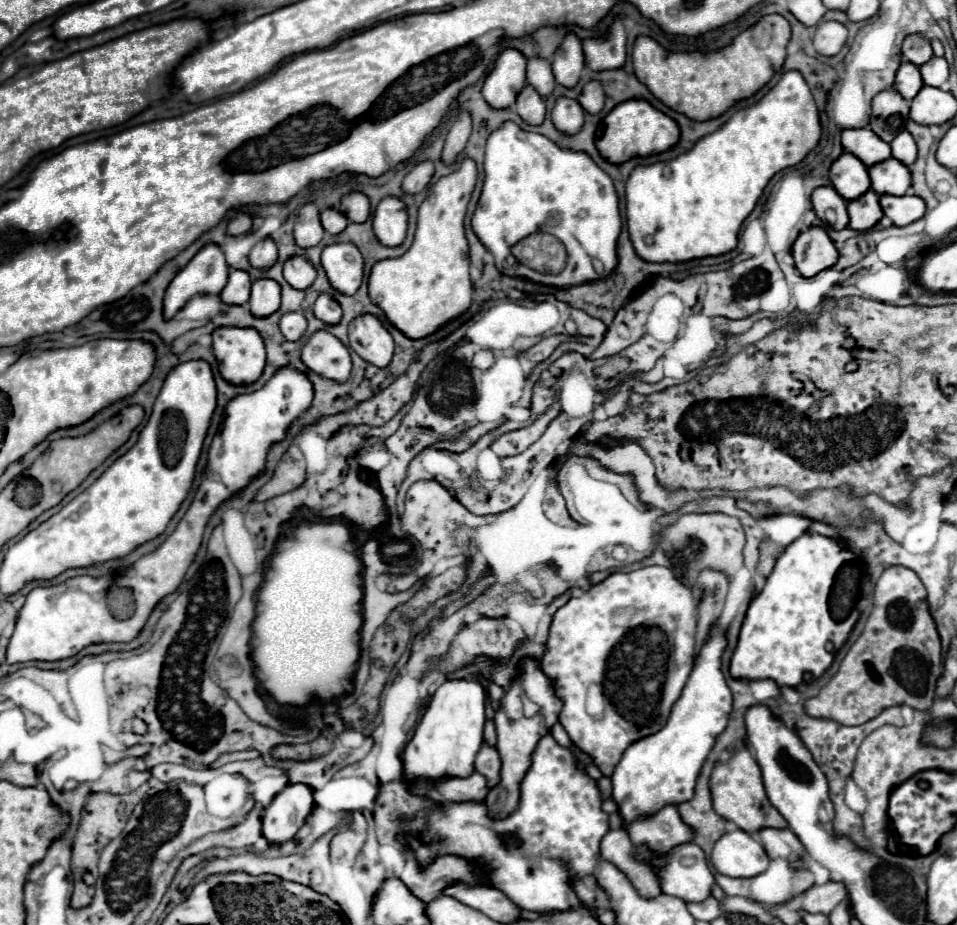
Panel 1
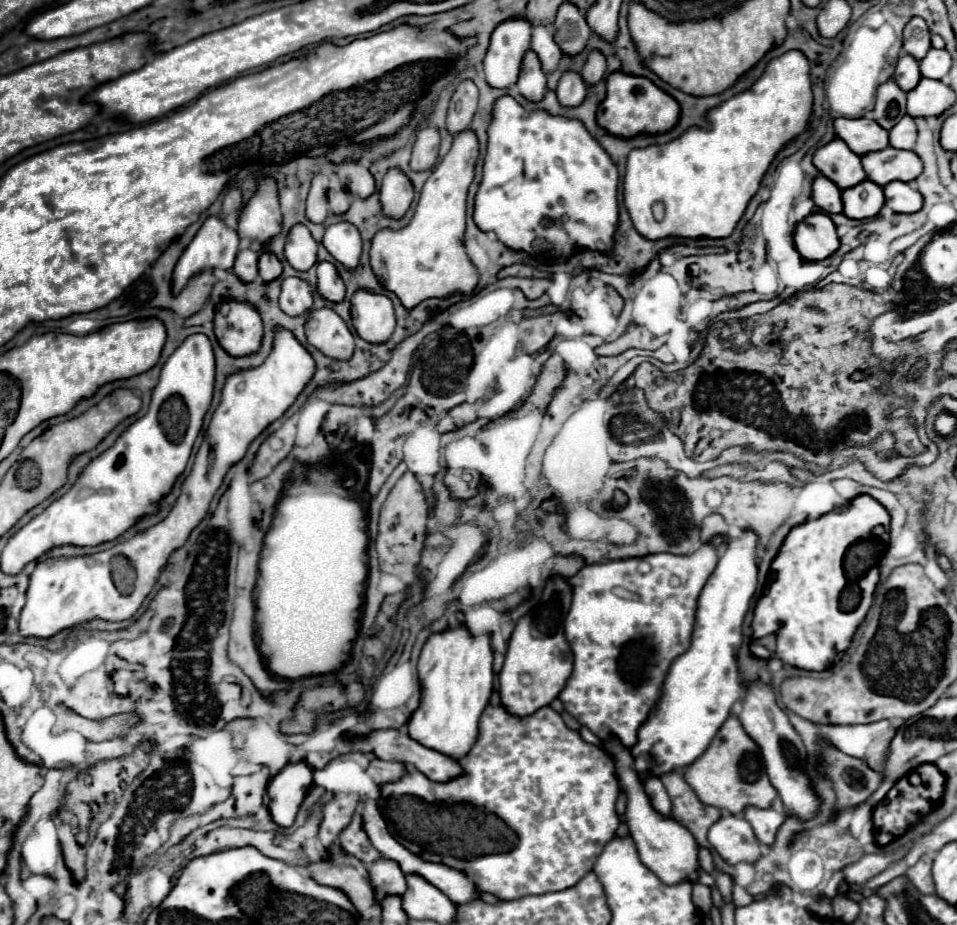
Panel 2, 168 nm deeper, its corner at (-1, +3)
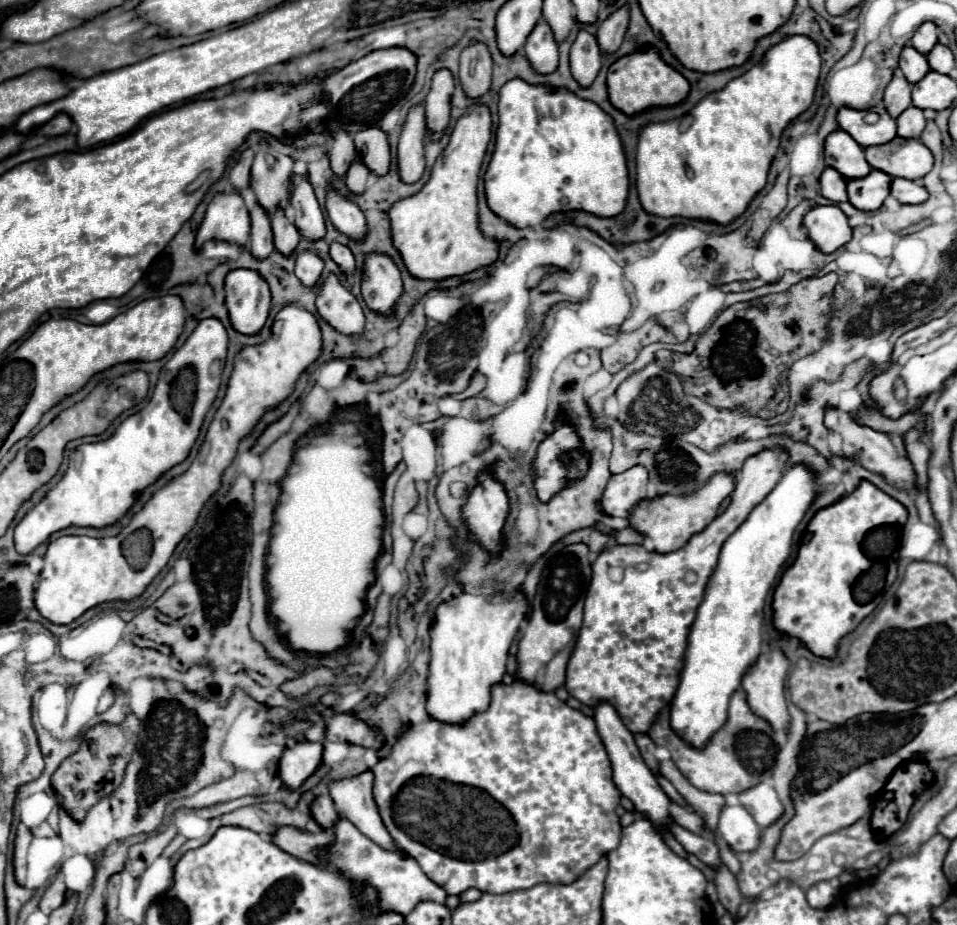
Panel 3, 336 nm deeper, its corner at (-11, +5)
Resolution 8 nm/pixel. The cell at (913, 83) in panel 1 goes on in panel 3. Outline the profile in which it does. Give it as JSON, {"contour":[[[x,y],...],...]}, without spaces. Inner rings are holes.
{"contour":[[[905,46],[901,50],[901,56],[899,56],[899,68],[901,72],[905,74],[905,78],[915,84],[919,82],[927,72],[929,72],[929,64],[927,64],[927,58],[917,52],[913,46]]]}

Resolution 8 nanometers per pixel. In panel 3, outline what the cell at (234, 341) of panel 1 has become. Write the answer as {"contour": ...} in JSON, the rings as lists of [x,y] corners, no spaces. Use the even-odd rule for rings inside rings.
{"contour":[[[231,270],[225,278],[225,304],[229,310],[231,324],[237,332],[259,332],[267,320],[271,306],[267,282],[255,270]]]}

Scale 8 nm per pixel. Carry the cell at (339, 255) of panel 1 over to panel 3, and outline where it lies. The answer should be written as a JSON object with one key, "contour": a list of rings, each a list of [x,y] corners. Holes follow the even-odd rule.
{"contour":[[[331,184],[327,186],[327,214],[331,218],[331,222],[335,224],[335,228],[339,232],[343,232],[347,238],[353,240],[361,240],[367,234],[367,222],[363,212],[359,210],[359,206],[355,202],[351,202],[349,198],[341,196],[337,192],[337,188],[333,188]]]}

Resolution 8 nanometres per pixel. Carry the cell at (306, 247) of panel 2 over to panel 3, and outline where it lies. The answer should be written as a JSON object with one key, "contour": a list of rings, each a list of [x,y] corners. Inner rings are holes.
{"contour":[[[307,172],[301,176],[293,176],[293,190],[291,190],[289,202],[295,210],[295,226],[301,230],[301,234],[311,240],[323,238],[325,220],[323,220],[323,214],[321,214],[321,208],[315,198]]]}

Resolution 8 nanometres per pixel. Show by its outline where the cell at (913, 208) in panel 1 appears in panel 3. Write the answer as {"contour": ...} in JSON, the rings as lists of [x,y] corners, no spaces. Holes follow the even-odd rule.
{"contour":[[[893,178],[891,182],[891,196],[897,198],[901,204],[921,204],[927,200],[927,190],[915,182],[915,180],[907,180],[907,178]]]}

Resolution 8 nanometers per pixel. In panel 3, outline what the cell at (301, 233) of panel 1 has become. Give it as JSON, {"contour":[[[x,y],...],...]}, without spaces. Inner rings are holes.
{"contour":[[[339,130],[333,136],[333,144],[329,150],[329,158],[331,158],[331,168],[333,174],[343,176],[347,172],[347,168],[351,166],[353,158],[355,158],[355,144],[353,144],[353,136],[347,130]]]}

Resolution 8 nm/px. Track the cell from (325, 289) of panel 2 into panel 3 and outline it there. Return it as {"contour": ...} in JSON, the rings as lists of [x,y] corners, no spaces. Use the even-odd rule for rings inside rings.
{"contour":[[[333,242],[333,244],[331,244],[331,258],[341,266],[343,272],[355,270],[355,258],[353,258],[353,252],[351,252],[345,244]]]}

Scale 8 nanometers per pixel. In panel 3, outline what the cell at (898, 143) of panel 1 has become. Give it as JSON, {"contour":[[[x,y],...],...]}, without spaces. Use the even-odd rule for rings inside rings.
{"contour":[[[909,106],[897,116],[897,136],[901,138],[919,138],[925,128],[925,116],[921,108]]]}

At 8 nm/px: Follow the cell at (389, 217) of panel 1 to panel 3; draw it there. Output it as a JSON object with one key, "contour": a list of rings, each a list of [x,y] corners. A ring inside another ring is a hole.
{"contour":[[[415,104],[409,108],[399,136],[399,174],[405,182],[417,182],[425,170],[423,146],[427,136],[429,132],[425,124],[425,104]]]}

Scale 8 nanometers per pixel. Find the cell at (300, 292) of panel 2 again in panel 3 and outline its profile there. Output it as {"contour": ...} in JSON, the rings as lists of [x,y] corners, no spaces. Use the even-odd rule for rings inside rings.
{"contour":[[[303,250],[295,260],[295,274],[305,286],[315,286],[321,278],[321,270],[323,270],[323,260],[319,260],[317,252]]]}

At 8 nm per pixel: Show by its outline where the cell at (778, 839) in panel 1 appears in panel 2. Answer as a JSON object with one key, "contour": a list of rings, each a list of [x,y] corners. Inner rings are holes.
{"contour":[[[747,808],[743,812],[743,818],[753,826],[755,830],[755,836],[761,844],[765,846],[771,846],[773,844],[773,838],[777,836],[781,824],[785,822],[785,816],[775,810],[775,808]]]}

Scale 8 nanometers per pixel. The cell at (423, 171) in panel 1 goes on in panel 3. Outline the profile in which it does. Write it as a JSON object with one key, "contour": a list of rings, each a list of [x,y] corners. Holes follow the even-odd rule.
{"contour":[[[441,68],[431,78],[431,90],[425,98],[427,108],[427,128],[433,138],[439,138],[449,124],[453,94],[453,74],[447,68]]]}

